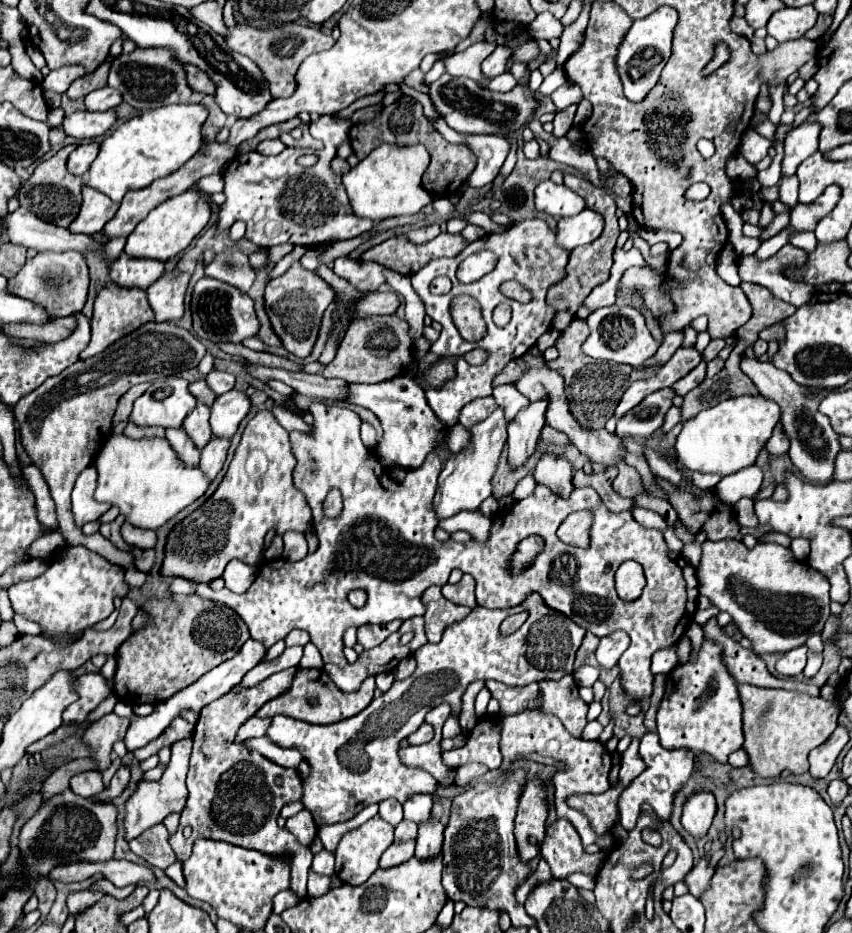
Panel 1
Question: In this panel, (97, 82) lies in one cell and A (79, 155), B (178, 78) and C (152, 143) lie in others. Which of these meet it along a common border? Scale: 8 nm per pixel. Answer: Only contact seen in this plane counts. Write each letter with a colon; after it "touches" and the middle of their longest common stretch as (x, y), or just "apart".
A: apart
B: touches (108, 71)
C: apart

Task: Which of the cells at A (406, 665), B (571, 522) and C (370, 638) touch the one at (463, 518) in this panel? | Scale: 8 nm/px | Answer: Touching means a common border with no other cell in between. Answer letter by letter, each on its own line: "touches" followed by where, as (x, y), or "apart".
A: apart
B: apart
C: apart

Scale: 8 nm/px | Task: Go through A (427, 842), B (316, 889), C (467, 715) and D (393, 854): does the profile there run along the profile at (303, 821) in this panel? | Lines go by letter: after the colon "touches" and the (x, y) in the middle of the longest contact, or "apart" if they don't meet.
A: apart
B: apart
C: apart
D: apart

